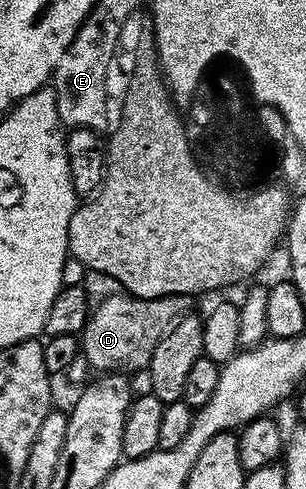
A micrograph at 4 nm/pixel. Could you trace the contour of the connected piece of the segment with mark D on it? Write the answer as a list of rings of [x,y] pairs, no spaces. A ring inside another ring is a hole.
[[[88,271],[83,279],[89,297],[89,317],[81,336],[81,355],[99,373],[146,372],[151,366],[153,349],[173,324],[192,310],[192,296],[166,295],[160,299],[138,299],[117,277]]]

